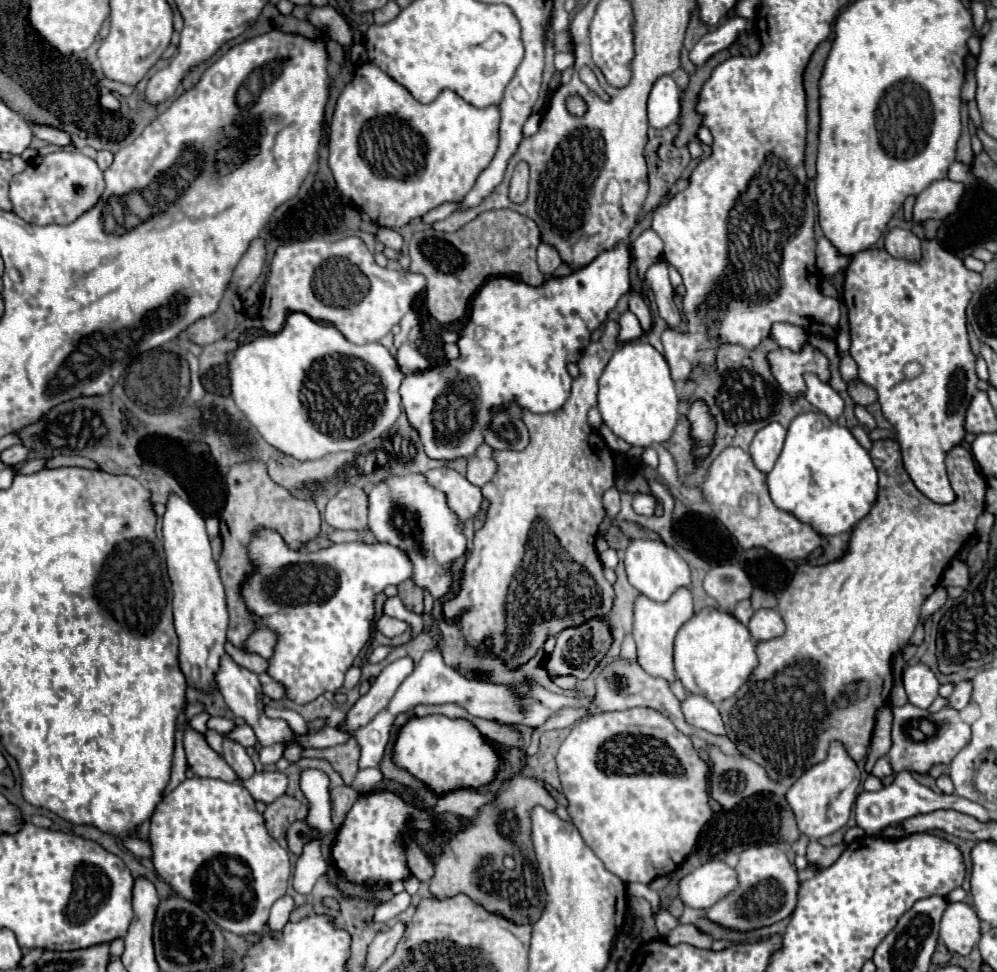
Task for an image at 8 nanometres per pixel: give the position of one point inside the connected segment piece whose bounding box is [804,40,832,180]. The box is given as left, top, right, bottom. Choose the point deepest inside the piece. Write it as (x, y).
(812, 73)

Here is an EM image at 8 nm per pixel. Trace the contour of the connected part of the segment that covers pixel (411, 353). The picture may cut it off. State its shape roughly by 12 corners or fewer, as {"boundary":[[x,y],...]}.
{"boundary":[[402,344],[398,366],[404,374],[426,370],[428,362],[418,350]]}

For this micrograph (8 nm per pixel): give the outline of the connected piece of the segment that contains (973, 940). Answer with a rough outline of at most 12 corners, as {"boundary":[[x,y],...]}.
{"boundary":[[964,902],[948,904],[940,938],[950,952],[970,954],[980,920]]}

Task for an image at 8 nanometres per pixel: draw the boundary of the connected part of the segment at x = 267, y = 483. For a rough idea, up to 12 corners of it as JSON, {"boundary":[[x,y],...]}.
{"boundary":[[264,462],[234,464],[220,516],[218,572],[234,646],[256,630],[240,604],[252,532],[292,548],[320,532],[312,500],[294,498]]}

